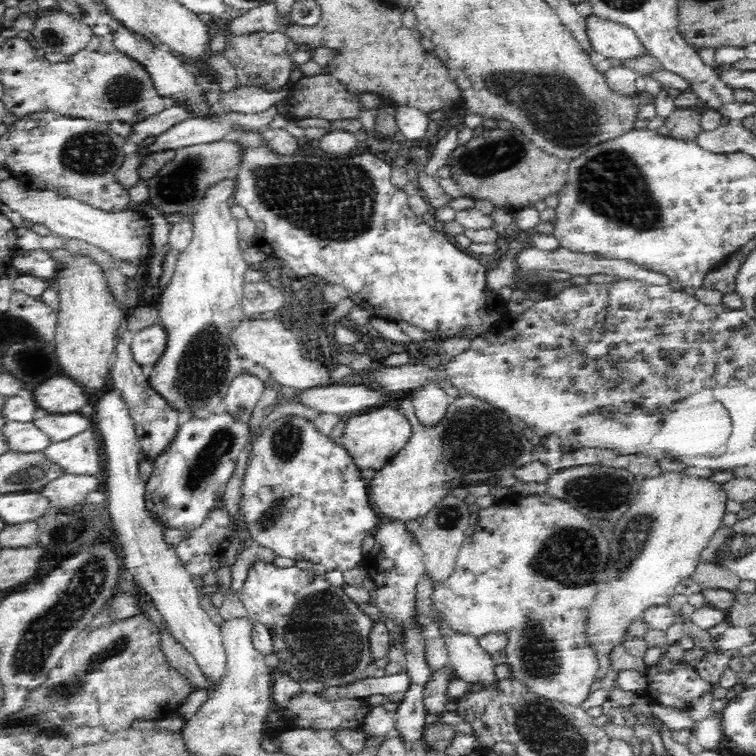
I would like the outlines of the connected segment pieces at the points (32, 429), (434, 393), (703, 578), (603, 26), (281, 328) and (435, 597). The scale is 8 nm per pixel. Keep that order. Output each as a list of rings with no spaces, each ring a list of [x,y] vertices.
[[[7,421],[2,433],[8,439],[10,452],[42,452],[52,444],[50,435],[32,422]]]
[[[430,383],[411,391],[411,401],[418,420],[427,426],[438,424],[447,413],[448,405],[453,399],[448,396],[440,384]]]
[[[699,562],[697,565],[691,578],[699,584],[701,590],[738,590],[741,579],[734,572],[712,562]]]
[[[593,14],[586,20],[586,29],[594,52],[599,58],[628,62],[650,55],[638,35],[626,25],[602,20]]]
[[[248,317],[236,322],[230,330],[230,341],[238,355],[248,363],[264,367],[281,384],[296,390],[332,384],[331,372],[319,361],[308,360],[300,353],[300,339],[294,336],[287,323],[278,320],[249,320]]]
[[[548,493],[541,495],[516,496],[511,495],[496,504],[489,504],[477,511],[479,521],[475,525],[475,531],[464,539],[460,552],[456,558],[455,570],[447,582],[433,584],[431,595],[431,610],[442,613],[444,619],[450,621],[452,628],[466,634],[472,634],[478,638],[487,632],[506,631],[508,642],[505,646],[507,660],[512,665],[512,675],[521,683],[532,689],[532,692],[552,700],[562,701],[572,706],[579,706],[588,698],[588,694],[597,686],[596,673],[598,661],[595,660],[595,652],[585,642],[585,608],[593,601],[598,590],[598,583],[604,576],[604,568],[609,558],[609,541],[595,520],[582,514],[582,511],[574,508],[570,503],[550,496]]]

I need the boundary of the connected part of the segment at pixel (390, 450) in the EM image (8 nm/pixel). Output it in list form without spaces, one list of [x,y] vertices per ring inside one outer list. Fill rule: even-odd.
[[[382,405],[366,412],[353,415],[347,420],[346,428],[338,440],[350,453],[361,470],[373,468],[380,470],[402,447],[407,444],[412,432],[411,423],[400,409]]]

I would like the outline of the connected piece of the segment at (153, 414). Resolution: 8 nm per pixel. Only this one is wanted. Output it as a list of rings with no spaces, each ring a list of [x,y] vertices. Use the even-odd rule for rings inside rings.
[[[118,337],[116,350],[110,374],[110,383],[116,387],[128,403],[130,416],[136,426],[138,445],[141,449],[142,458],[147,458],[148,462],[156,462],[170,446],[177,440],[179,429],[182,426],[181,414],[176,407],[168,403],[158,391],[150,385],[148,376],[142,372],[142,366],[135,362],[128,337]]]

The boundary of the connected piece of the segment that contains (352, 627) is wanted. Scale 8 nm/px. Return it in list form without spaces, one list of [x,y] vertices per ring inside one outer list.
[[[256,560],[248,568],[240,599],[252,619],[269,627],[274,636],[287,637],[284,642],[274,644],[274,654],[288,658],[292,668],[300,672],[301,678],[322,681],[326,687],[346,684],[367,676],[365,671],[373,662],[369,632],[374,621],[360,609],[358,603],[346,596],[343,587],[332,586],[324,576],[316,576],[312,568],[298,568],[296,565],[280,568],[273,561]]]

